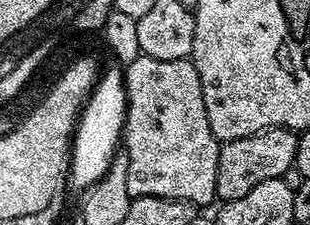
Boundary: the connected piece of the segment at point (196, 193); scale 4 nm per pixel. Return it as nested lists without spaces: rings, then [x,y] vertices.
[[[141,56],[126,63],[127,117],[122,133],[122,145],[129,156],[127,188],[132,199],[172,198],[190,202],[196,208],[216,201],[217,160],[220,141],[209,128],[209,116],[205,112],[205,100],[201,92],[201,80],[197,68],[186,58],[181,60],[157,60]]]

